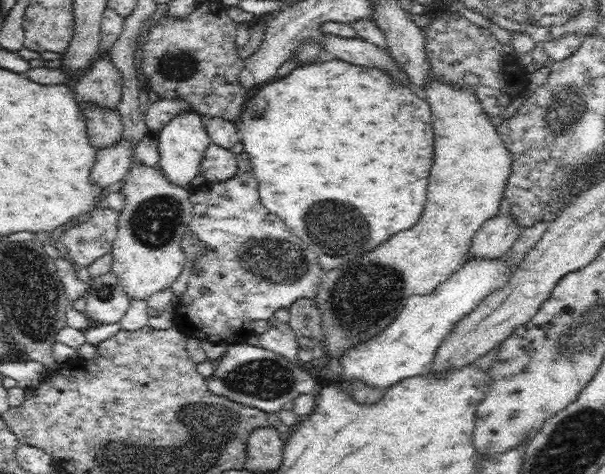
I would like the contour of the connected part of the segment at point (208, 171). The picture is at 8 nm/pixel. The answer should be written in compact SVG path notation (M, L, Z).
M213 142L209 143L203 155L200 172L209 182L229 180L238 170L237 155Z

